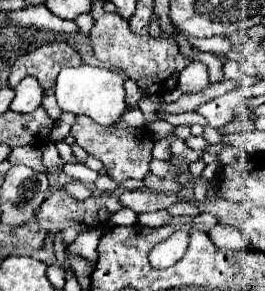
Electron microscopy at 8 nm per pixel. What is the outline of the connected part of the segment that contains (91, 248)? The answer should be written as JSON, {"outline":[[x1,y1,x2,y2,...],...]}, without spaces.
{"outline":[[89,229,89,231,79,233,79,235,75,237,75,241,71,241,71,243,67,245,67,255,71,255,71,257,81,257,81,259,85,259,85,261,89,261,89,263,93,263,93,261,97,263,97,243,99,243,101,235,103,235,101,229,97,229,97,231]]}

